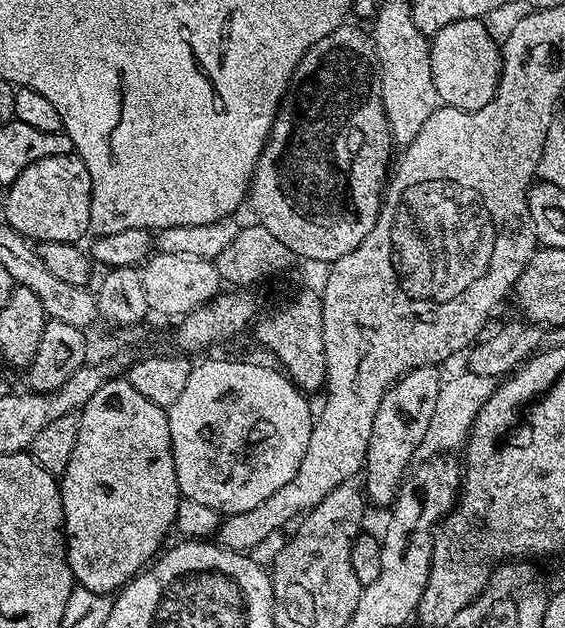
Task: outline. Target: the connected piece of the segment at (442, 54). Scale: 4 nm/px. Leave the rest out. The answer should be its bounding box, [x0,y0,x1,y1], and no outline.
[432,19,502,111]

